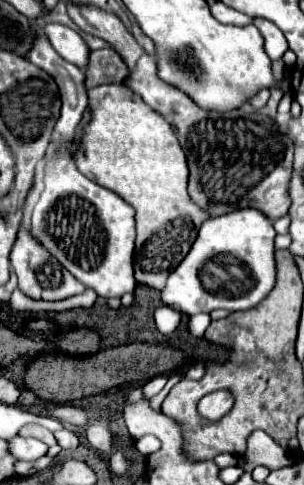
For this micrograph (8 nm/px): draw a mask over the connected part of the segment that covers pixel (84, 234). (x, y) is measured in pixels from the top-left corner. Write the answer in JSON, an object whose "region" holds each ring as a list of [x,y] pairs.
{"region":[[[34,25],[34,33],[38,35],[38,43],[34,51],[30,51],[28,61],[36,67],[50,73],[60,89],[62,109],[60,119],[56,123],[56,139],[54,147],[46,159],[46,177],[44,191],[32,213],[32,237],[58,261],[62,267],[72,273],[78,281],[82,281],[88,289],[94,289],[98,297],[122,297],[124,293],[132,293],[134,271],[132,271],[132,253],[134,253],[134,209],[120,199],[110,189],[100,187],[98,183],[84,177],[70,155],[70,143],[74,143],[76,127],[88,107],[86,87],[84,87],[84,71],[64,61],[48,37],[40,27]]]}

